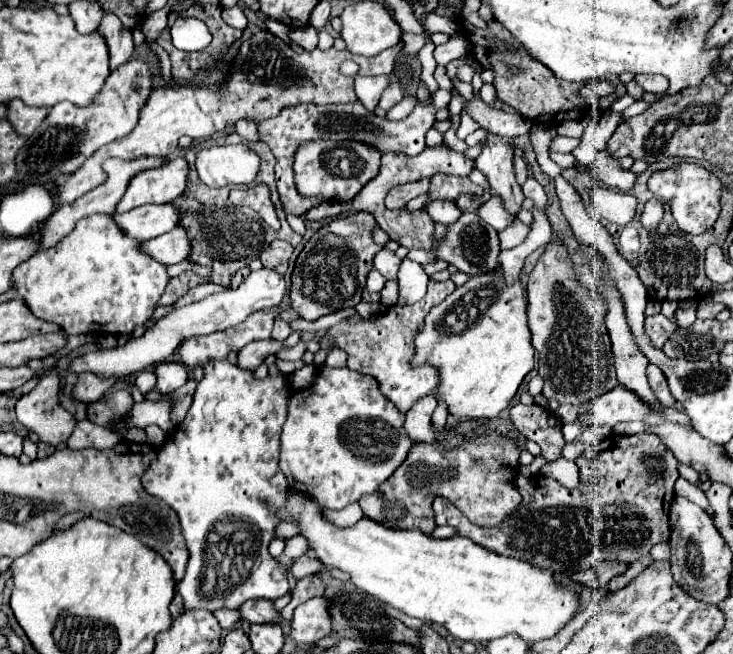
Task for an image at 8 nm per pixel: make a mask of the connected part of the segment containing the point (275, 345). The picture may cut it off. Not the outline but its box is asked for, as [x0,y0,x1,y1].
[238,331,300,371]

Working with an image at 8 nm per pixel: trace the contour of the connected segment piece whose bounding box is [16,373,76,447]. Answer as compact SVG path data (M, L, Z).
M56 373L42 377L30 393L18 399L16 415L40 441L54 447L64 443L76 427L76 419L60 405L60 379Z

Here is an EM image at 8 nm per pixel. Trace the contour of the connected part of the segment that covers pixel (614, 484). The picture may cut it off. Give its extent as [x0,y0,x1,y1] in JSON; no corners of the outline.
[434,433,674,575]

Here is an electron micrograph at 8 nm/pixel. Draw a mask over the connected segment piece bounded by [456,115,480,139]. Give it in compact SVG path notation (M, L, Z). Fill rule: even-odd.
M462 115L462 119L460 119L460 127L458 127L456 135L458 135L460 139L466 139L466 137L468 137L470 133L474 133L478 127L480 127L480 125L478 125L474 119L470 119L468 115Z

